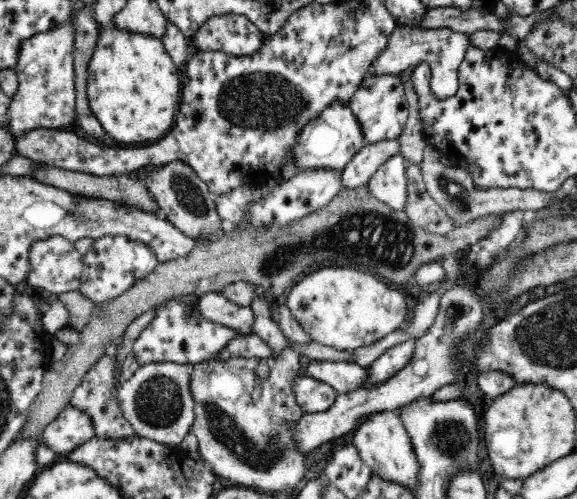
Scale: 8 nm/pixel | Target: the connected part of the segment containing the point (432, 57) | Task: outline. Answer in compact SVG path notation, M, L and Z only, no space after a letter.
M399 25L388 40L388 47L380 56L372 69L372 75L400 74L402 71L410 70L421 63L429 65L432 73L432 91L440 99L454 96L459 87L458 69L467 51L472 46L470 34L457 32L448 28L419 30L408 29Z

